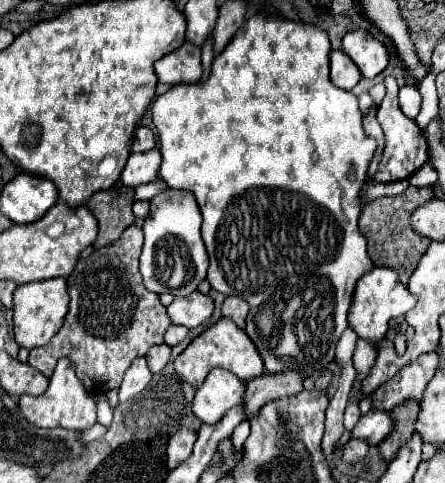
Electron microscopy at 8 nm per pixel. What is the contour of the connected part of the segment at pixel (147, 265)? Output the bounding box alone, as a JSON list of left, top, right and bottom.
[140,188,208,296]

